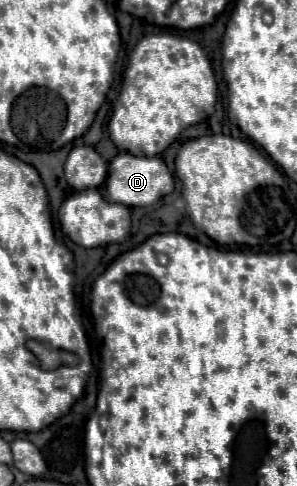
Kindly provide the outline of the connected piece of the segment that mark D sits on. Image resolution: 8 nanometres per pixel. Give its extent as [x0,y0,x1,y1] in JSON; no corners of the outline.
[100,152,173,206]

